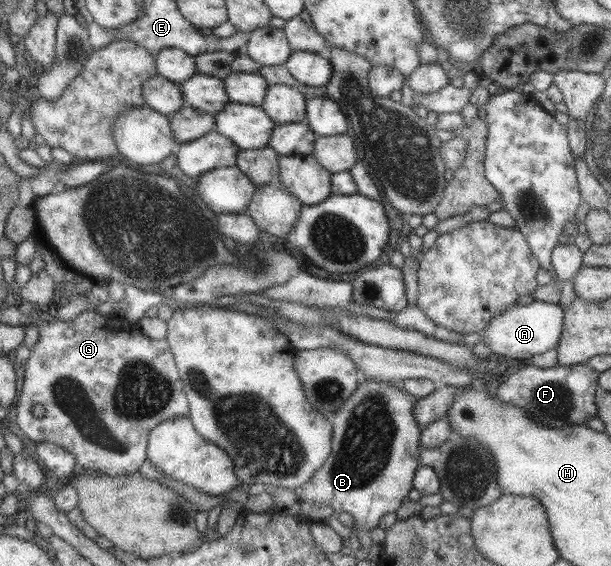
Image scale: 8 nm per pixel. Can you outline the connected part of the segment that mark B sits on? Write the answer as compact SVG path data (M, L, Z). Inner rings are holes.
M365 379L331 417L329 456L305 484L293 490L293 494L300 501L318 502L319 505L329 505L337 512L348 512L354 520L351 530L365 528L371 531L377 527L381 516L397 510L401 500L407 498L408 492L413 488L412 478L415 469L419 467L417 459L421 447L418 439L421 429L411 413L411 407L416 400L399 390L397 386L395 388L394 383Z

